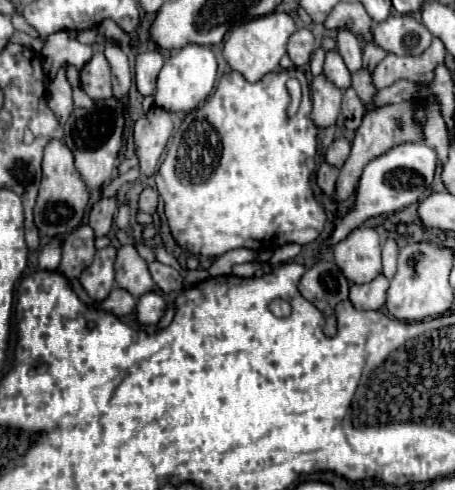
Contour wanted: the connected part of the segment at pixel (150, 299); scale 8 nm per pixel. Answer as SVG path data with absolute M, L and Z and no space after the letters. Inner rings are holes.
M149 291L137 301L137 319L145 325L157 325L165 313L165 307L165 299L157 291Z

